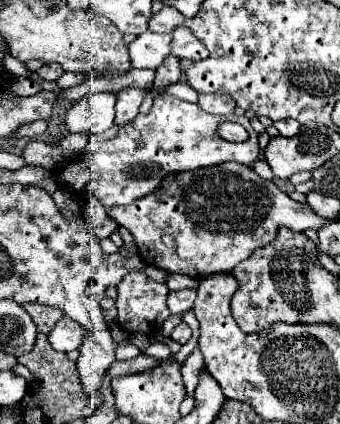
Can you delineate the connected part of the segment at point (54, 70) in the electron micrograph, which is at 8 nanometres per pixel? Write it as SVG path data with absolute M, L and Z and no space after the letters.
M46 63L46 65L38 71L38 75L40 75L42 79L58 79L62 73L64 73L64 69L62 69L62 65L58 65L58 63Z

